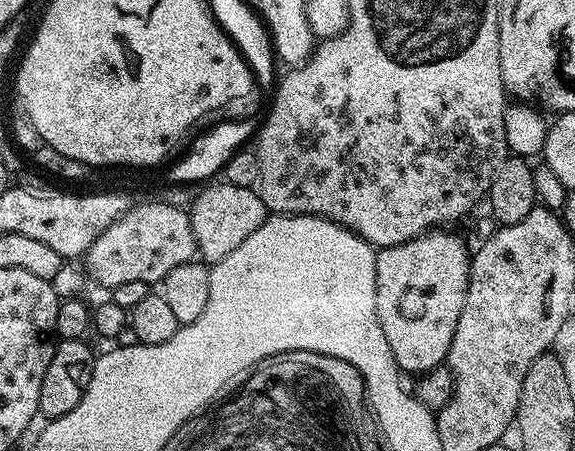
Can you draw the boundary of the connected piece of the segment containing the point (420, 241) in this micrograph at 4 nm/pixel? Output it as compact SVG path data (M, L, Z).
M430 230L399 246L382 248L375 262L375 310L402 373L427 374L448 361L451 338L469 285L468 248L453 230Z

